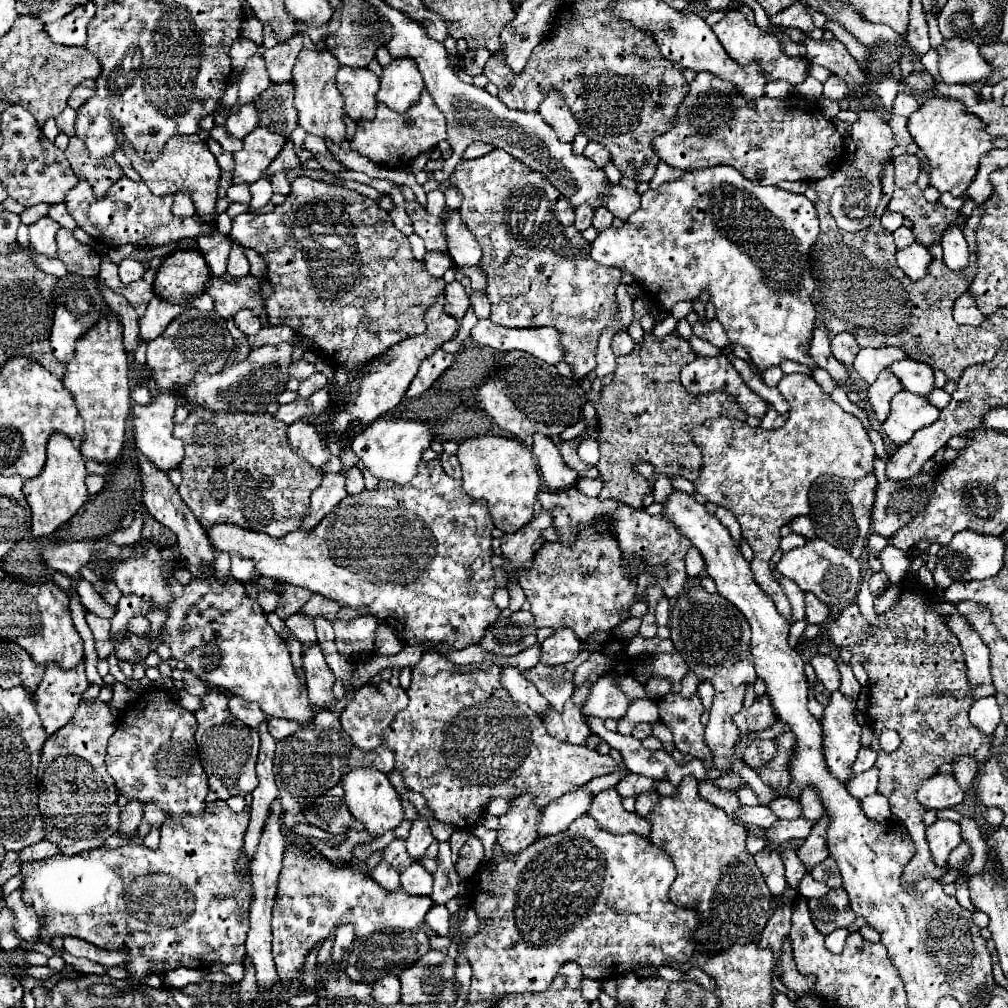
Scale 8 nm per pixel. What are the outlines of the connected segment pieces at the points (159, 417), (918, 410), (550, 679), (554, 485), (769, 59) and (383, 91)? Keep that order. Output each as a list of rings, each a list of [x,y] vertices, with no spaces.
[[[160,392],[156,400],[148,406],[134,406],[132,408],[132,430],[134,430],[134,442],[138,452],[142,452],[154,466],[160,470],[176,468],[184,458],[184,446],[178,438],[172,434],[172,416],[176,410],[176,400],[170,394]]]
[[[902,390],[892,398],[890,416],[886,418],[882,426],[884,426],[886,436],[896,446],[902,446],[908,440],[912,440],[916,430],[936,422],[938,414],[940,410],[932,406],[926,398],[920,398],[918,394]]]
[[[582,650],[578,654],[576,660],[572,662],[566,662],[566,664],[560,664],[560,666],[548,666],[546,662],[538,662],[534,668],[528,668],[524,670],[524,678],[530,680],[538,690],[540,694],[560,712],[564,702],[572,696],[574,688],[572,688],[572,676],[574,676],[574,670],[586,662],[590,658],[590,654],[596,654],[592,650]]]
[[[536,434],[532,452],[538,458],[538,466],[542,470],[542,482],[550,490],[558,492],[558,490],[568,490],[574,486],[574,482],[578,478],[576,470],[572,470],[564,464],[564,460],[558,452],[558,446],[554,446],[548,436]]]
[[[726,10],[724,18],[712,26],[714,34],[718,36],[720,44],[728,52],[728,56],[738,62],[740,66],[750,64],[752,60],[758,60],[762,70],[766,72],[768,80],[786,80],[790,84],[798,84],[808,74],[808,60],[806,58],[790,58],[784,54],[780,42],[772,34],[764,34],[756,24],[748,24],[744,14],[740,10]]]
[[[392,58],[382,68],[376,100],[396,112],[406,112],[418,102],[422,90],[424,80],[420,78],[420,70],[416,70],[416,62],[412,58]]]

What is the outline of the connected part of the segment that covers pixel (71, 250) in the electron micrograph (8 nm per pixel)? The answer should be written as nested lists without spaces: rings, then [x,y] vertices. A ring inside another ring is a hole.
[[[60,228],[56,234],[58,242],[58,258],[66,264],[66,268],[84,278],[96,278],[100,272],[100,256],[92,246],[80,244],[70,230]]]

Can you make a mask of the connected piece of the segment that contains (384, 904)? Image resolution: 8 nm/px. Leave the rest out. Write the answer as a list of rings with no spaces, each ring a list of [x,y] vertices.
[[[290,846],[284,854],[284,868],[278,878],[278,900],[272,914],[272,954],[278,978],[284,984],[300,978],[298,970],[306,954],[316,942],[326,940],[338,924],[352,922],[358,938],[384,928],[416,930],[432,906],[434,902],[430,896],[410,896],[404,888],[386,892],[360,868],[336,868],[318,854],[308,854],[304,848]]]

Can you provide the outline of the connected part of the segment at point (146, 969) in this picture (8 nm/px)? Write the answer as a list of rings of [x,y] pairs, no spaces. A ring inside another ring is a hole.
[[[216,800],[206,804],[204,814],[180,814],[176,818],[166,818],[161,826],[160,831],[160,847],[156,850],[148,849],[142,844],[129,842],[122,848],[96,848],[96,850],[88,850],[76,856],[64,856],[58,854],[56,858],[48,858],[48,860],[36,860],[36,862],[22,862],[20,864],[20,874],[22,874],[22,900],[26,906],[34,908],[34,912],[38,914],[40,920],[40,942],[52,944],[54,936],[66,938],[66,936],[74,936],[74,938],[82,938],[94,946],[100,946],[108,952],[114,950],[124,950],[128,954],[128,962],[122,966],[130,972],[132,978],[132,986],[140,988],[142,986],[142,978],[148,974],[166,974],[170,968],[184,964],[188,968],[210,968],[216,962],[222,964],[232,964],[232,962],[242,962],[244,960],[244,942],[246,942],[246,934],[248,934],[248,910],[250,910],[250,902],[252,902],[252,874],[248,868],[248,876],[246,874],[236,874],[236,858],[240,858],[240,846],[244,846],[244,830],[248,828],[250,822],[250,810],[244,808],[240,814],[232,812],[228,808],[226,802]]]

